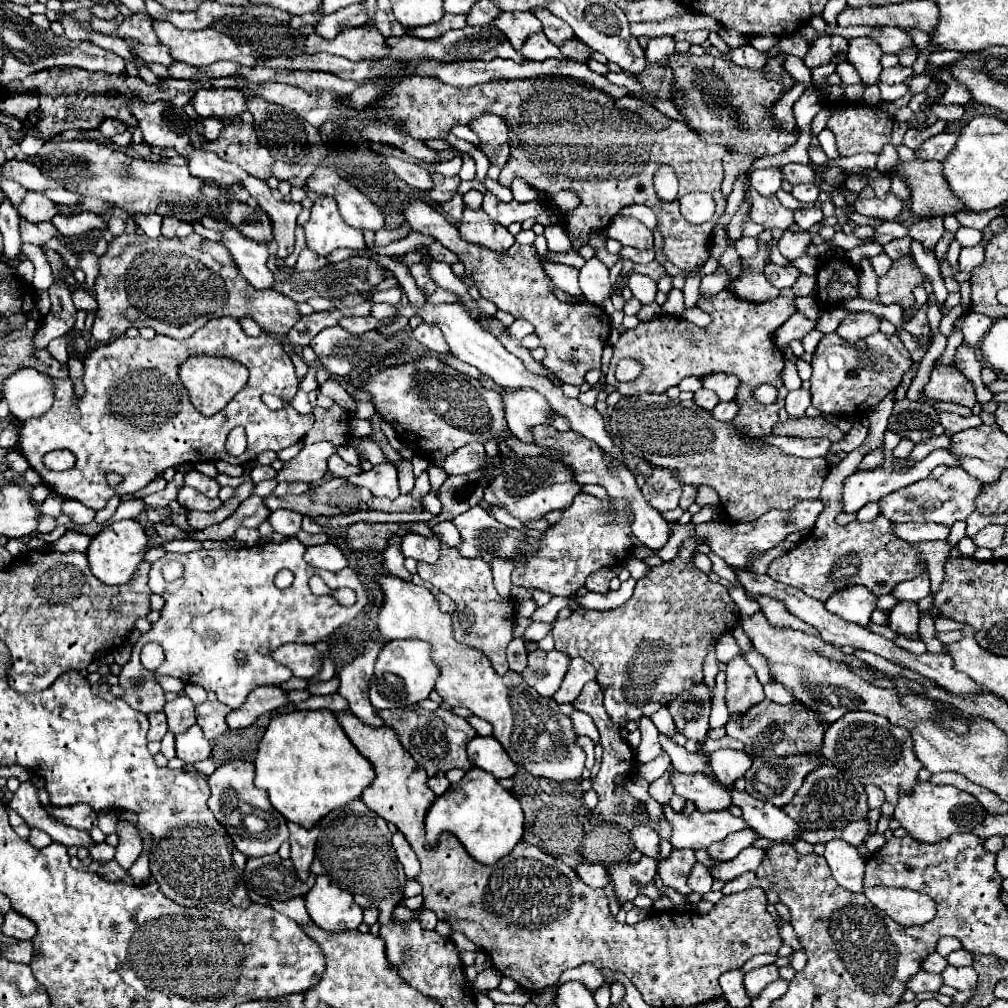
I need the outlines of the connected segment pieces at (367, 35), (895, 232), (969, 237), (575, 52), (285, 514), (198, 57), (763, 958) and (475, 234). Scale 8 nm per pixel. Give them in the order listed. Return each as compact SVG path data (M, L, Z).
M349 27L341 31L335 39L323 39L321 35L307 35L305 53L327 51L333 55L341 55L349 61L363 59L383 59L387 57L385 37L375 27Z
M885 221L875 230L877 235L891 234L894 238L902 238L908 234L908 229L899 222Z
M961 227L959 233L955 235L955 239L961 243L961 247L971 247L975 243L981 243L983 233L977 229L969 229L969 227Z
M573 41L573 43L563 45L563 47L561 47L561 53L563 53L565 57L569 57L569 59L583 61L583 63L587 63L587 61L591 59L591 49L589 49L585 43L581 43L581 41Z
M279 509L279 511L273 511L269 515L269 523L273 525L273 529L277 533L283 533L283 535L295 535L301 531L301 517L299 513L295 511L287 511L287 509Z
M153 21L153 31L159 39L159 43L167 45L171 49L171 57L175 61L183 61L187 65L193 65L193 67L205 67L205 65L211 65L211 63L217 63L221 59L227 59L227 61L233 61L237 65L247 65L247 67L255 67L255 57L253 55L243 55L239 51L239 47L223 33L217 33L213 29L201 29L201 31L183 31L183 29L177 29L175 25L171 25L169 21Z
M761 954L748 960L742 967L745 973L752 969L759 968L761 966L774 963L778 958L777 954Z
M465 209L459 231L467 243L475 243L499 253L507 251L515 243L515 237L507 231L507 227L491 221L483 211Z

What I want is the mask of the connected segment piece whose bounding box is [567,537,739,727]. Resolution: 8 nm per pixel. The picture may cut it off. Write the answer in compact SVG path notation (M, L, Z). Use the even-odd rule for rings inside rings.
M685 539L673 561L653 567L645 579L637 581L633 597L623 607L603 613L577 611L579 633L585 639L571 645L587 645L587 649L567 655L583 657L597 669L597 683L605 693L605 709L619 727L627 721L649 717L691 687L693 681L701 681L707 649L739 621L737 605L727 589L711 583L695 567L695 543L707 543L707 539Z

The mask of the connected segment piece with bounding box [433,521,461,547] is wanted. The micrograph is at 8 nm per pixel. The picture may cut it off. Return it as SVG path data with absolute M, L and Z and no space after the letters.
M449 521L435 525L433 531L437 531L437 535L441 535L441 541L447 543L447 545L451 545L451 547L455 547L461 542L457 527L455 525L449 525Z

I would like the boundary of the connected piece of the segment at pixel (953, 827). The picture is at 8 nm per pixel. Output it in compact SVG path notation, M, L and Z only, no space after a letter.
M917 783L911 795L901 793L893 817L913 839L921 843L939 843L955 833L971 833L975 827L979 827L979 823L983 823L987 811L983 811L983 805L977 803L971 793L965 793L957 787Z

